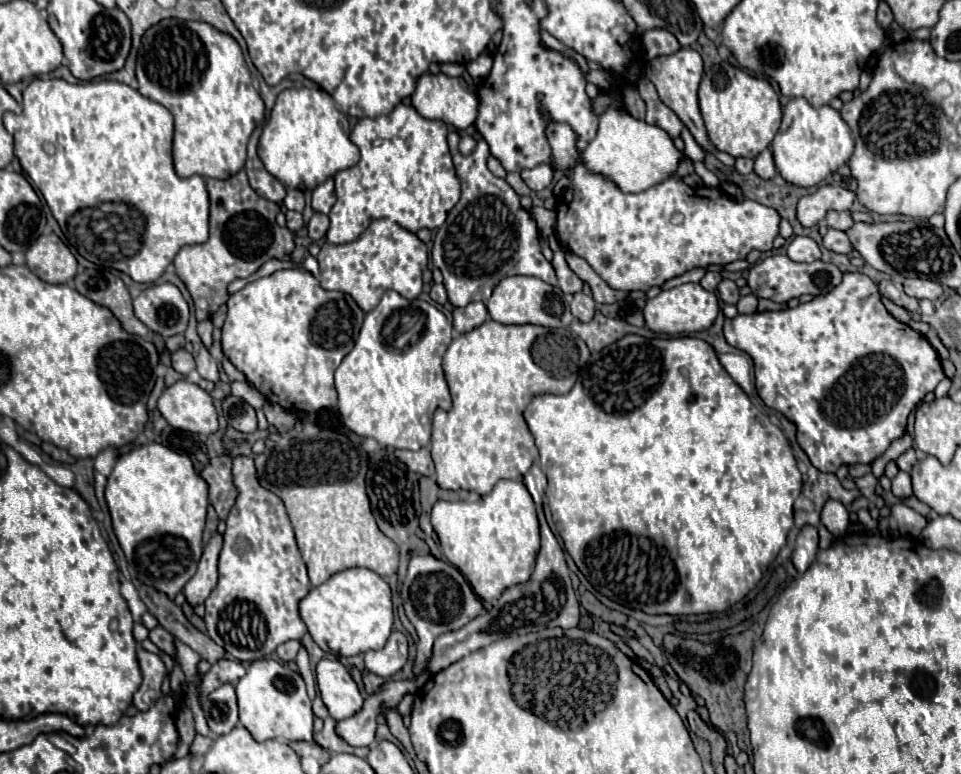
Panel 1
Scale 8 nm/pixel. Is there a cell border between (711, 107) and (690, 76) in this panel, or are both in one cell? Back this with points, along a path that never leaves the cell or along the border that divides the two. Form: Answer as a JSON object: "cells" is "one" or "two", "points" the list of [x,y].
{"cells":"two","points":[[704,71],[700,87],[698,88],[698,102],[710,142],[718,150],[727,152],[730,156],[737,158]]}

